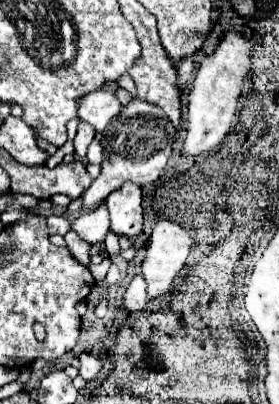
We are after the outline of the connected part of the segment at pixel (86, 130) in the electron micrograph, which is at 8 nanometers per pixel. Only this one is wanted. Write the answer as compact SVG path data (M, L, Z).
M80 122L80 124L78 124L78 134L76 134L76 138L74 138L76 156L84 158L92 140L94 140L94 128L92 128L90 124L86 124L86 122Z

